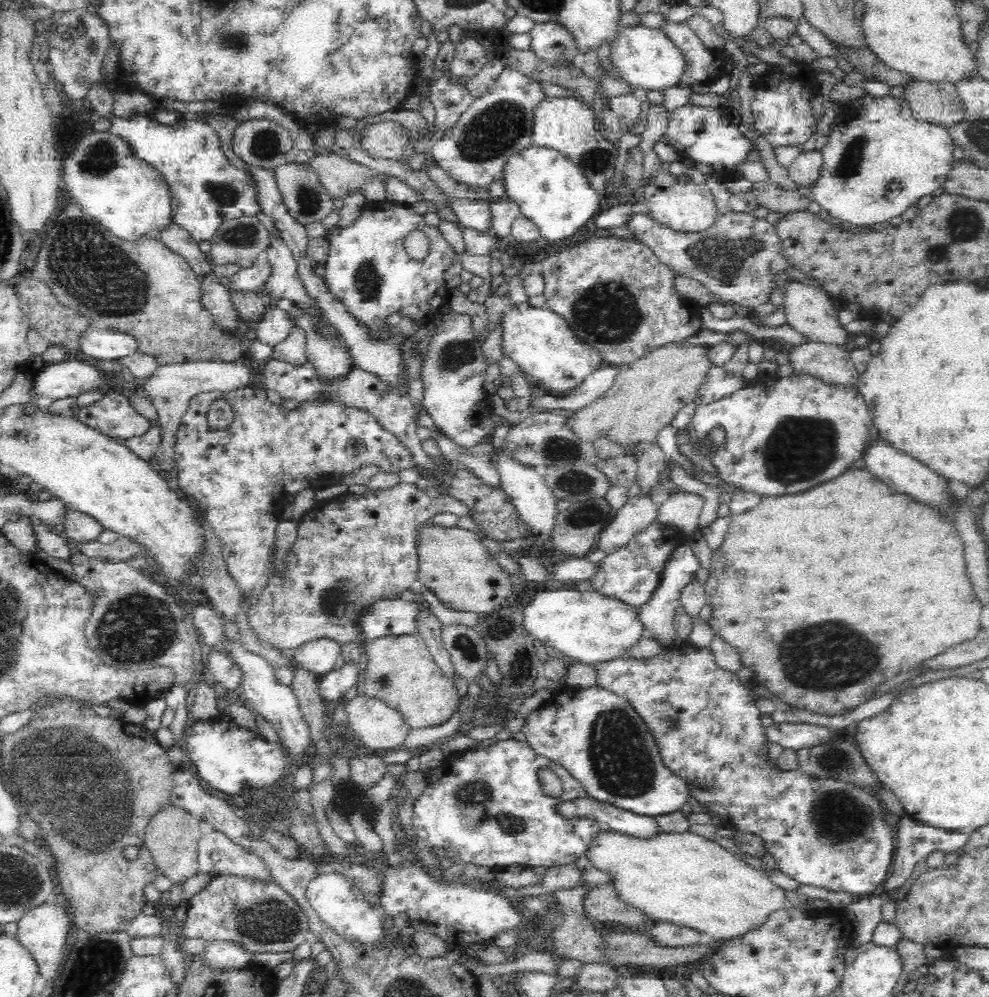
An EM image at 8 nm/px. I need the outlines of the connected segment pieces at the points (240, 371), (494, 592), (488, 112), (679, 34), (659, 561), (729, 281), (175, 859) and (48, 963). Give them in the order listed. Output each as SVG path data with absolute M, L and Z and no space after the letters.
M241 359L235 362L194 361L161 366L146 381L143 390L146 392L152 406L158 411L158 415L160 415L162 442L154 458L155 468L160 474L163 474L163 476L170 475L172 470L176 468L177 462L175 461L173 449L173 444L175 443L174 435L176 434L177 426L182 422L188 411L192 398L206 392L232 392L251 384L257 384L258 376L254 375L250 366L246 366L243 363Z
M428 519L417 528L415 545L418 557L417 585L424 585L445 606L456 611L489 613L513 595L508 581L515 578L492 559L481 539L468 529L438 526Z
M505 68L495 83L490 85L482 96L473 100L454 126L437 134L434 145L429 148L427 155L431 156L431 160L434 160L454 182L466 184L468 188L484 188L496 180L503 180L504 164L508 162L508 158L533 145L534 110L545 98L540 81L530 78L519 70Z
M666 20L661 28L686 59L686 70L678 86L691 86L694 82L710 84L726 73L725 58L706 48L687 20L678 23Z
M654 521L642 532L636 534L628 544L619 548L616 552L607 554L600 561L602 570L598 572L598 576L590 578L592 590L610 598L621 600L624 604L636 609L648 604L652 598L652 592L660 584L660 572L664 570L666 560L670 558L670 554L680 544L684 544L684 540L687 540L687 535L682 533L682 529L660 523L660 521Z
M728 212L716 219L706 230L702 232L682 234L673 232L665 226L661 226L648 218L647 214L636 213L632 216L628 230L633 234L633 239L644 243L659 258L659 261L673 269L676 274L684 275L702 283L708 294L717 302L725 305L740 306L740 308L755 308L762 304L772 304L770 294L776 288L778 294L784 295L788 286L796 282L794 276L788 274L788 270L796 270L794 263L790 261L788 253L784 251L782 239L778 235L778 227L769 224L765 218L758 218L752 213Z
M172 804L165 806L148 822L144 845L150 850L159 874L166 876L174 885L182 884L199 873L197 854L198 840L202 835L200 824L201 821L185 808Z
M44 902L40 906L25 910L24 914L17 920L17 931L14 936L21 945L32 954L37 963L39 974L46 980L52 980L56 976L56 970L64 958L64 944L66 944L66 930L68 930L68 918L66 914L52 902Z

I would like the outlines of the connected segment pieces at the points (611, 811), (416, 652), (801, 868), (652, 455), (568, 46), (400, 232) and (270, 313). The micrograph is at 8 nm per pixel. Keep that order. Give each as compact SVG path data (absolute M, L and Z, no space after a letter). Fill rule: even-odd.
M578 798L574 802L562 802L557 810L559 814L564 814L567 818L595 816L601 831L628 835L640 841L648 841L661 832L655 817L635 814L630 810L622 810L610 803L592 798L588 800Z
M419 634L378 637L365 645L368 660L362 690L368 698L384 701L400 711L413 729L444 724L458 711L459 695L454 682L442 674Z
M678 642L677 644L666 648L660 656L648 660L648 662L641 662L641 660L626 659L624 657L616 657L608 659L606 662L594 663L594 672L596 672L595 685L613 692L616 696L624 696L628 702L634 707L636 712L648 723L650 733L654 735L660 756L664 765L670 770L680 775L686 783L688 783L688 791L690 796L696 798L700 806L704 809L713 812L717 818L722 820L727 826L738 828L745 832L752 832L760 836L765 842L769 853L769 860L780 869L790 879L798 882L800 885L815 886L816 888L825 888L832 892L846 892L854 896L866 896L872 894L886 877L890 876L892 864L892 855L895 854L896 838L890 825L882 819L882 805L876 802L872 796L864 794L862 790L852 790L852 786L848 786L846 782L838 782L837 780L818 781L802 775L801 772L785 771L780 772L775 769L775 765L768 763L768 746L765 746L765 727L760 721L760 711L756 706L756 698L758 692L753 691L749 687L744 687L740 684L738 674L733 674L727 669L716 665L714 661L713 651L710 647L706 648L692 648L687 643Z
M658 441L649 443L648 448L642 451L642 456L637 461L637 481L642 486L642 494L638 496L647 496L649 488L658 481L660 470L664 470L667 464L666 453Z
M536 23L530 30L530 35L531 49L540 59L546 59L550 63L572 63L580 60L572 37L560 23Z
M390 202L368 203L360 216L347 228L335 225L327 230L329 250L322 279L332 294L336 295L348 312L358 321L368 325L375 340L387 339L393 335L393 327L388 325L386 318L394 313L407 316L410 320L427 322L432 319L439 308L449 300L450 289L443 279L444 272L453 264L456 253L449 242L434 226L428 226L422 215L412 211L410 206ZM412 230L420 230L429 240L429 251L423 260L414 260L408 255L404 238Z
M280 307L269 308L261 319L256 321L256 341L268 344L270 347L283 342L290 336L294 323L291 316Z

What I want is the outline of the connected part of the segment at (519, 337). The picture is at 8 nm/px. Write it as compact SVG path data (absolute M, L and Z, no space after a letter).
M527 302L507 307L501 315L502 352L514 361L539 390L565 396L604 364L600 352L579 338L566 319L548 308L534 308Z

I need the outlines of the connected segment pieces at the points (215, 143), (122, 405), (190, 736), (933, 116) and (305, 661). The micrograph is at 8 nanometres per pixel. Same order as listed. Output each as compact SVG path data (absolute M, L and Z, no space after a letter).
M153 115L133 116L132 118L112 117L110 133L120 136L132 145L134 153L140 159L156 167L172 191L174 205L174 222L184 227L196 242L210 241L220 225L227 220L238 217L256 216L260 212L256 189L252 187L252 179L244 170L230 163L220 148L221 142L216 131L203 120L186 120L180 118L173 125L157 121Z
M104 391L103 397L96 403L82 408L78 411L77 419L84 424L99 430L105 435L111 436L117 440L124 440L133 436L140 436L150 428L150 420L141 415L141 413L130 404L127 396L117 394L114 391Z
M224 712L214 724L196 721L187 730L185 739L187 752L197 768L199 778L229 796L244 796L250 790L270 786L285 777L284 749L279 744L265 741L256 732L240 728Z
M915 82L904 87L903 97L910 102L912 112L922 122L945 129L964 120L966 112L956 85L948 82Z
M318 638L305 642L302 646L288 651L292 662L299 668L309 670L316 675L323 675L334 668L341 645L328 638Z

